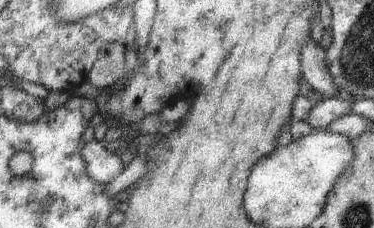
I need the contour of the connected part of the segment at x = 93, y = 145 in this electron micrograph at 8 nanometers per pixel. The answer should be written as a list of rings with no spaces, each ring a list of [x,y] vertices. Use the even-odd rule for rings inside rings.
[[[87,140],[83,148],[83,156],[87,161],[87,170],[91,177],[104,185],[113,183],[125,169],[119,153],[107,149],[101,140]]]

